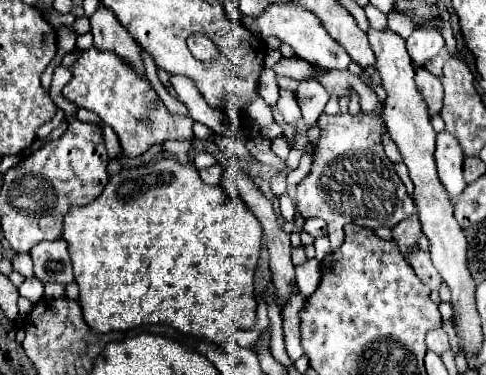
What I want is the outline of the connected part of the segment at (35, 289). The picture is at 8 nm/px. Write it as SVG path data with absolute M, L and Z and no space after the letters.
M34 277L25 279L18 290L20 296L29 299L33 304L38 303L44 297L44 285Z

